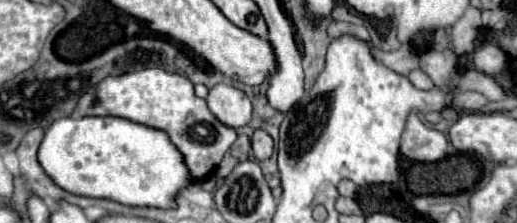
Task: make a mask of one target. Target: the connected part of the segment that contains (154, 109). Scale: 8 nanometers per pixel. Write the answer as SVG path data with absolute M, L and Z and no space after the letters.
M152 67L152 69L140 69L140 71L130 71L124 75L110 75L106 79L102 79L98 85L90 87L76 105L78 115L114 115L114 117L124 117L130 119L134 123L142 123L154 129L162 129L170 135L172 143L180 149L180 153L186 159L186 165L190 169L192 179L202 181L206 179L222 161L224 153L230 149L230 145L236 141L236 129L220 123L208 109L206 101L194 95L194 85L190 83L188 77L178 75L178 73L170 73L164 71L160 67Z

